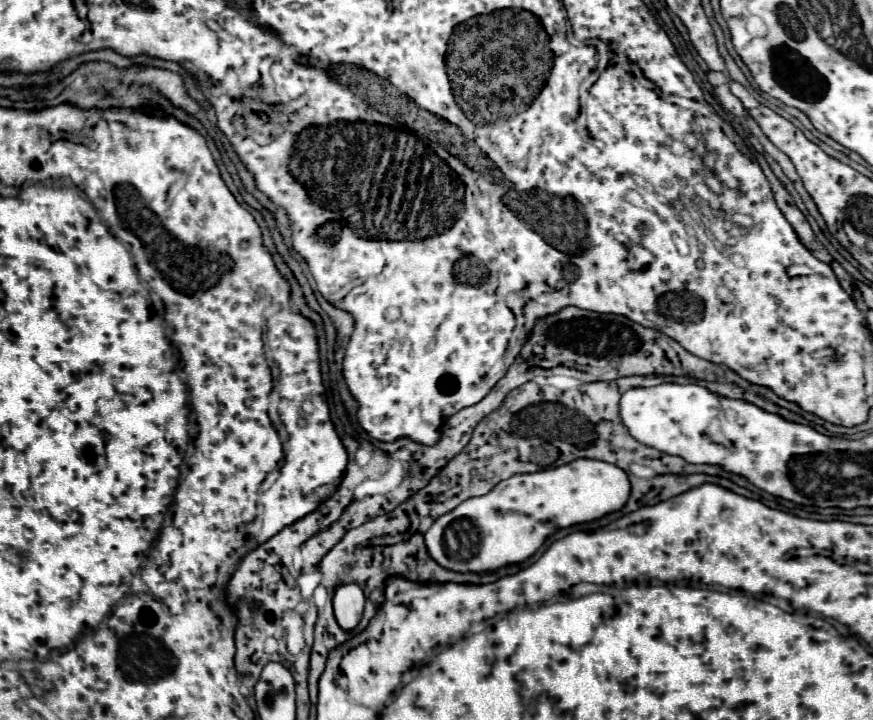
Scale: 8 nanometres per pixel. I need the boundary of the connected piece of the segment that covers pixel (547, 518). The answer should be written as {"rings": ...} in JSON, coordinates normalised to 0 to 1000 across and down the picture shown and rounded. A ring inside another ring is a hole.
{"rings":[[[660,638],[651,646],[639,646],[621,651],[614,657],[586,660],[580,668],[573,668],[561,685],[552,690],[538,690],[529,696],[515,713],[502,718],[493,738],[488,740],[488,760],[497,779],[518,793],[568,793],[584,782],[598,782],[612,771],[628,743],[637,735],[653,732],[660,726],[671,726],[687,721],[694,713],[708,710],[715,704],[722,688],[722,668],[717,654],[710,649],[683,640],[683,638]]]}

